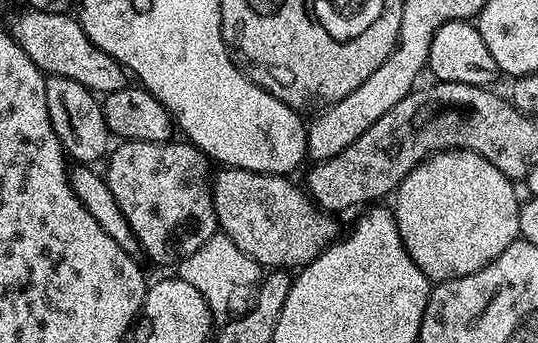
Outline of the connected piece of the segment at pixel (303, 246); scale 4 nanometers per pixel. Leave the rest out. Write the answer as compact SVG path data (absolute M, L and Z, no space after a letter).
M226 166L218 169L219 173L214 173L213 179L211 180L211 197L213 198L213 206L215 207L215 219L218 227L221 229L222 235L228 236L230 240L239 247L245 254L249 254L249 258L253 258L256 262L267 270L298 270L303 265L313 262L313 258L317 258L327 249L330 244L334 244L341 235L341 229L334 215L329 212L323 211L314 200L311 199L310 195L302 187L299 188L291 181L286 175L271 176L268 172L250 172L244 168L229 168Z

